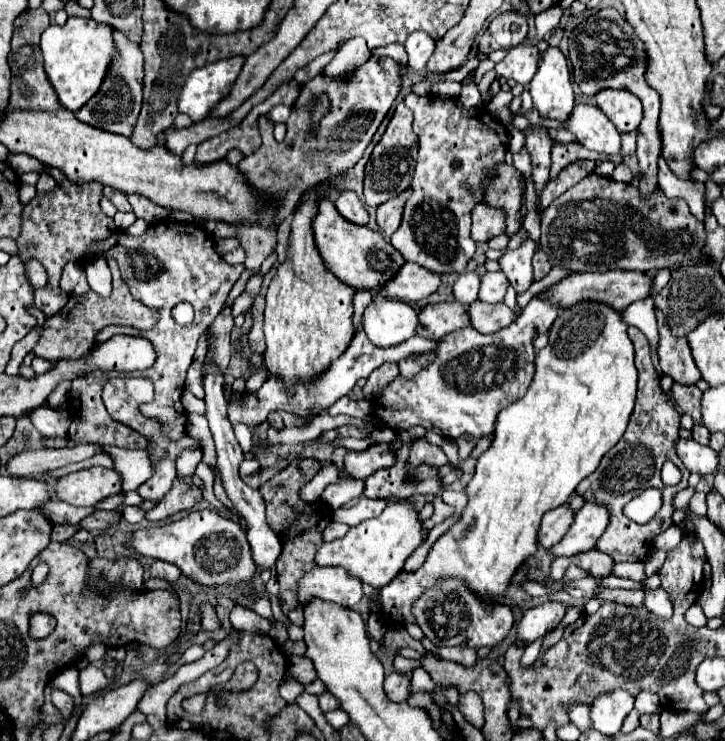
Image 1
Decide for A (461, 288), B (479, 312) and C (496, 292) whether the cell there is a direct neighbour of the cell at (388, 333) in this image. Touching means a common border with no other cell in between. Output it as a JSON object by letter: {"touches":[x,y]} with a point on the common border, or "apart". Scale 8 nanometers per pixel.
{"A":"apart","B":"apart","C":"apart"}

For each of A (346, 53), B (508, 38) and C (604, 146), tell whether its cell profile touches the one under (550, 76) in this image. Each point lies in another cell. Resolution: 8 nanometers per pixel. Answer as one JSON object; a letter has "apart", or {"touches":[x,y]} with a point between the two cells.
{"A":"apart","B":"apart","C":{"touches":[570,115]}}

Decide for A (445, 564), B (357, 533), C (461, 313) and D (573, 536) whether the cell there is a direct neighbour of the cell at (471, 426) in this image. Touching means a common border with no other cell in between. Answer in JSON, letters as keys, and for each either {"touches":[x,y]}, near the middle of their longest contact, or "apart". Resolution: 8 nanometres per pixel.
{"A":{"touches":[521,396]},"B":"apart","C":{"touches":[454,331]},"D":"apart"}

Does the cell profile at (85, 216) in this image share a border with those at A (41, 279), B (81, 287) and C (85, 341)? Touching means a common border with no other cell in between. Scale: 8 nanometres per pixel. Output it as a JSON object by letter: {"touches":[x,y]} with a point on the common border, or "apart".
{"A":{"touches":[43,267]},"B":{"touches":[61,274]},"C":{"touches":[61,308]}}

